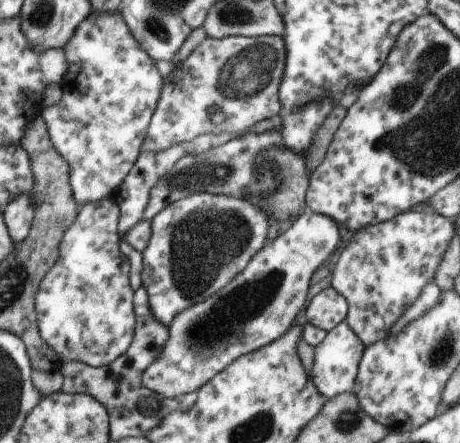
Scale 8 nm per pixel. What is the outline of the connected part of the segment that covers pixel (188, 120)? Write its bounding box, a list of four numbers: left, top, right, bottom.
[141,35,286,152]

